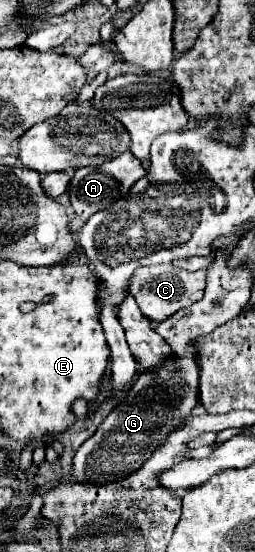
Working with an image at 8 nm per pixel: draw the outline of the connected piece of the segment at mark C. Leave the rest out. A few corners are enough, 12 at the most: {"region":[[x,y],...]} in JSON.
{"region":[[205,269],[135,271],[131,295],[159,323],[203,297]]}

